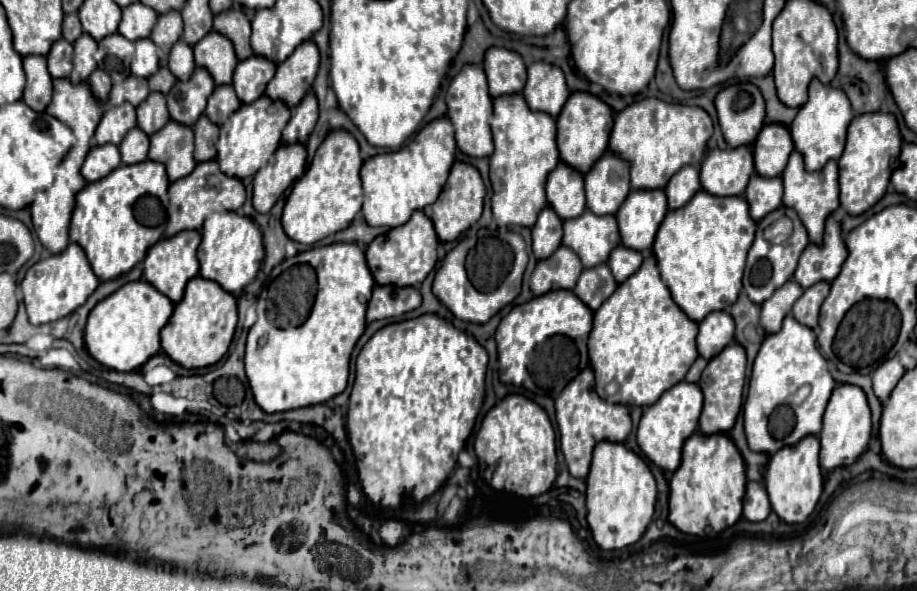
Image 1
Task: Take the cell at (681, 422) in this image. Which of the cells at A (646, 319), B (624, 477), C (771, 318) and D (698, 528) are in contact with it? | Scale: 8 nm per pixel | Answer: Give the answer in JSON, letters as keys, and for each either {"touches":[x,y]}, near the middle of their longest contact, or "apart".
{"A":{"touches":[662,393]},"B":{"touches":[643,456]},"C":"apart","D":{"touches":[681,452]}}

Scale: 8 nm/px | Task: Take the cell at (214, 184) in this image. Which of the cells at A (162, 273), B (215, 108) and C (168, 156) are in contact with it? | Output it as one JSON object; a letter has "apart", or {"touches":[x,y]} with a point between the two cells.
{"A":{"touches":[186,229]},"B":"apart","C":{"touches":[185,175]}}

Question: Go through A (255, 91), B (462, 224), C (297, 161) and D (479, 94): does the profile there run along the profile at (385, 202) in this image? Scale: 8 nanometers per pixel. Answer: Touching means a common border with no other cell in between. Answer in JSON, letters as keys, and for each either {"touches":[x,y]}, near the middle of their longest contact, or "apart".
{"A":"apart","B":{"touches":[445,183]},"C":"apart","D":{"touches":[454,131]}}

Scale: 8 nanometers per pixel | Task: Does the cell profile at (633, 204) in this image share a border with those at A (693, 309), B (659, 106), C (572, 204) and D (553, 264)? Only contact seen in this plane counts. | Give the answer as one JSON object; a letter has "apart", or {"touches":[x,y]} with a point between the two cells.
{"A":{"touches":[657,230]},"B":{"touches":[648,188]},"C":"apart","D":"apart"}

